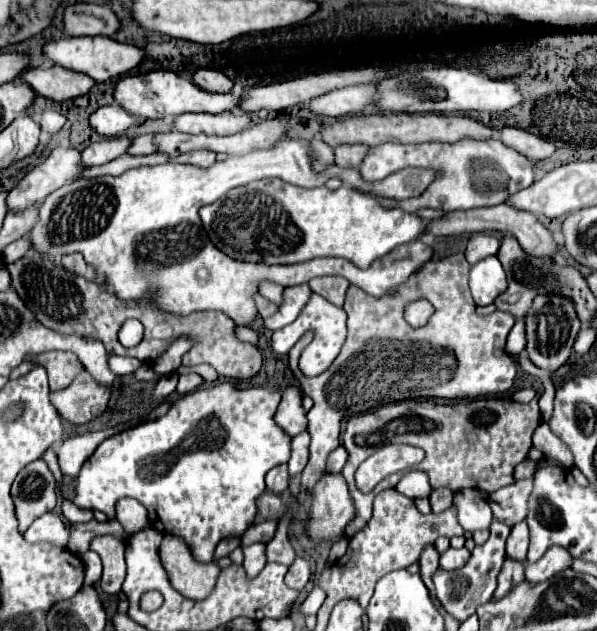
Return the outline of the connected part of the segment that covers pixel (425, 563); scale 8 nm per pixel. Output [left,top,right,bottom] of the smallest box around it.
[419,543,439,605]

